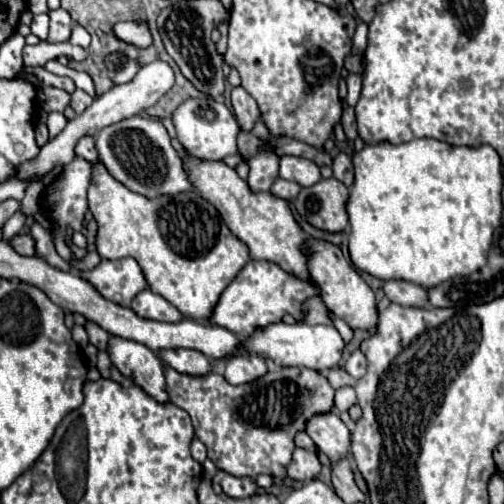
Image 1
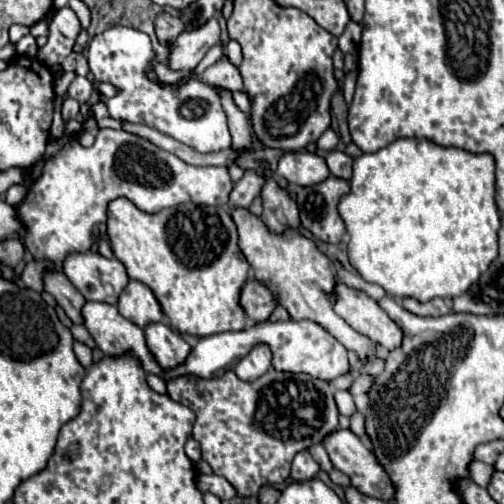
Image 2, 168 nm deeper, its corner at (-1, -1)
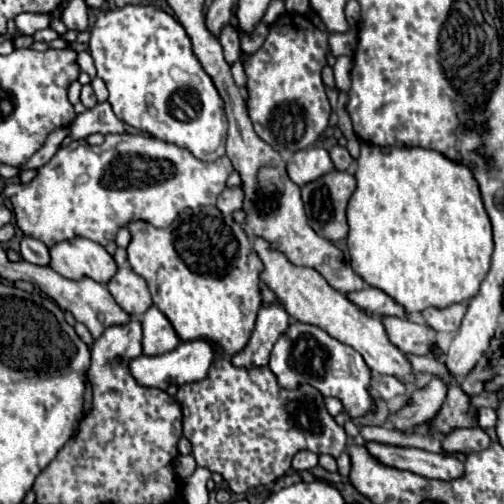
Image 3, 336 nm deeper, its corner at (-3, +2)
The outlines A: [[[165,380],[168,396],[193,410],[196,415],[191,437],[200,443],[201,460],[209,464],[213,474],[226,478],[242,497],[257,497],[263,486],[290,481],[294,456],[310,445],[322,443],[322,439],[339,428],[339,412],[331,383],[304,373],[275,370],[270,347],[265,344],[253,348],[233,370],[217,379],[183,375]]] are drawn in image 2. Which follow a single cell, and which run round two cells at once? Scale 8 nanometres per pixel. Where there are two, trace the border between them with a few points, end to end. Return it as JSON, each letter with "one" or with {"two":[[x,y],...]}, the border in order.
{"A":{"two":[[271,367],[251,381],[242,380],[232,371]]}}

